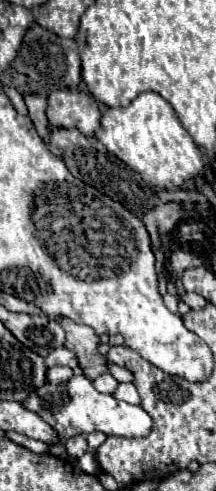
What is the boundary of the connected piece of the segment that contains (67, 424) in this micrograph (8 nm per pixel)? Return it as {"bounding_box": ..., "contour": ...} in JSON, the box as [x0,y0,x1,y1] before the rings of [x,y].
{"bounding_box":[24,375,152,443],"contour":[[[84,375],[72,377],[64,387],[44,383],[24,401],[24,407],[38,413],[56,431],[62,443],[74,435],[84,435],[92,431],[102,431],[106,435],[120,437],[146,437],[152,431],[152,417],[140,405],[130,405],[126,401],[114,399],[112,395],[96,391],[92,381]]]}

